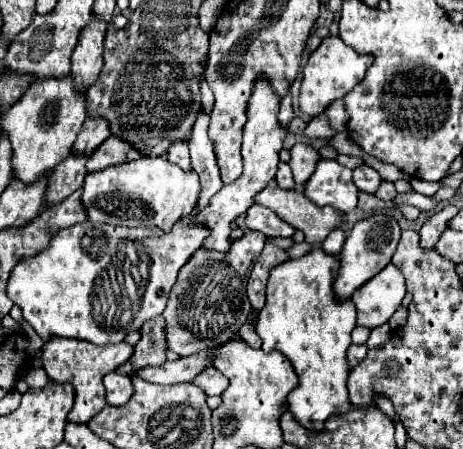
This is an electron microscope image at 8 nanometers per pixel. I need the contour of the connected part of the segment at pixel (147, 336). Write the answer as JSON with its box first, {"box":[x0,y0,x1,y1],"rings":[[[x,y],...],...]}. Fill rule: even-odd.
{"box":[127,317,165,373],"rings":[[[155,317],[153,321],[145,321],[141,327],[141,341],[135,345],[133,357],[127,361],[129,373],[133,373],[137,367],[147,365],[161,365],[165,361],[165,333],[163,333],[163,321],[161,317]]]}

